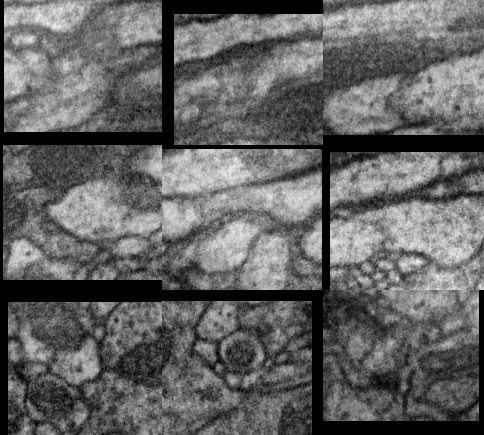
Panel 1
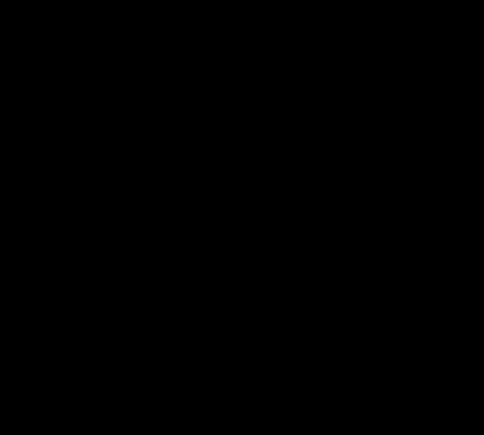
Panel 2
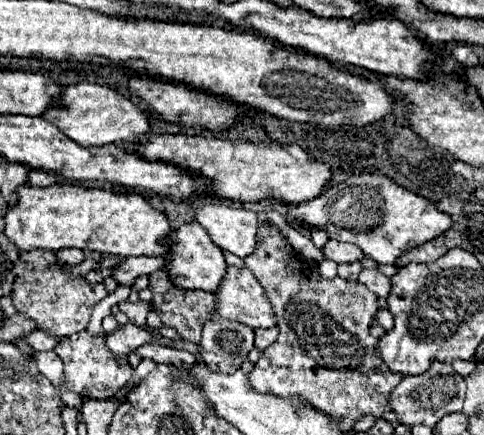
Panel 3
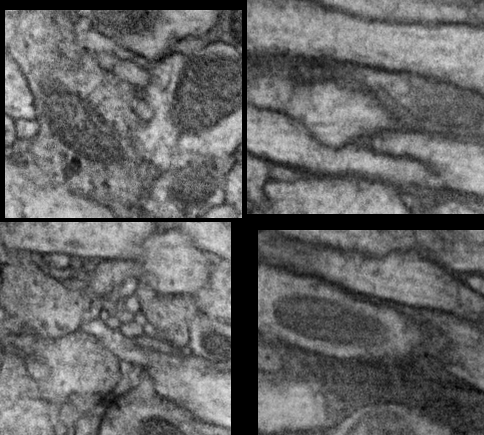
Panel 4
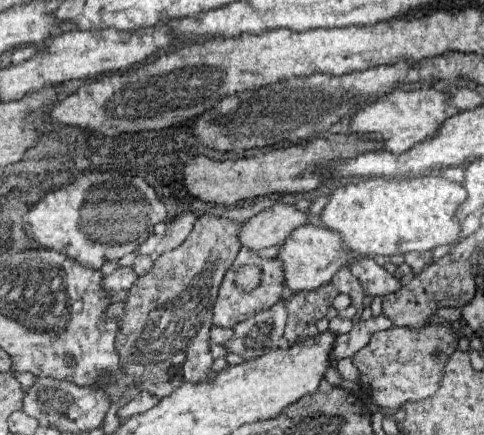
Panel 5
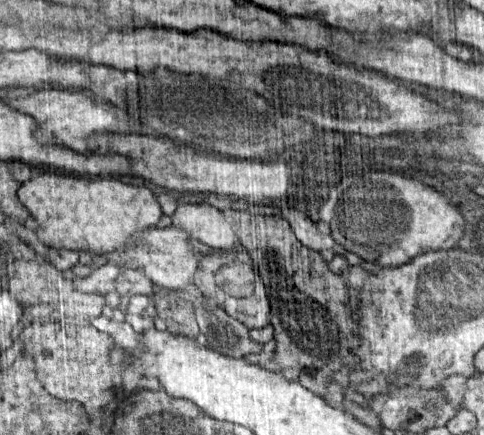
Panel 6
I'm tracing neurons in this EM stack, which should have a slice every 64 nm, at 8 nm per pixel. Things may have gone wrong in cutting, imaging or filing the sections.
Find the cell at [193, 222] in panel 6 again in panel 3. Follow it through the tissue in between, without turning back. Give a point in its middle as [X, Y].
[236, 230]

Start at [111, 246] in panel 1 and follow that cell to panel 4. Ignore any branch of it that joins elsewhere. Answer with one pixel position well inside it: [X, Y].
[92, 40]

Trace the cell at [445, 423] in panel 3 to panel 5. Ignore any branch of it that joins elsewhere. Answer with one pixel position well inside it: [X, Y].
[19, 424]

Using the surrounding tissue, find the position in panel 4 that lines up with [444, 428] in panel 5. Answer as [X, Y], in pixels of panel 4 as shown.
[28, 432]

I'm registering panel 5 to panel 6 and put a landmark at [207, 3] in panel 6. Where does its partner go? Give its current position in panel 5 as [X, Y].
[276, 3]

